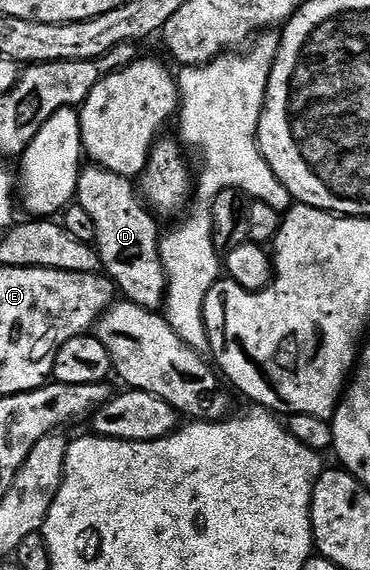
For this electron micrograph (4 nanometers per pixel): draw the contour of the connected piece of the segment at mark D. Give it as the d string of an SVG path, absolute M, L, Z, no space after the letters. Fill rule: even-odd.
M87 165L80 170L75 194L77 202L93 220L95 226L93 246L99 252L99 262L107 278L115 284L126 302L136 303L150 311L159 311L167 302L167 274L163 268L163 258L159 248L161 230L159 231L158 225L160 224L141 198L136 184L126 175L118 175L98 165Z

